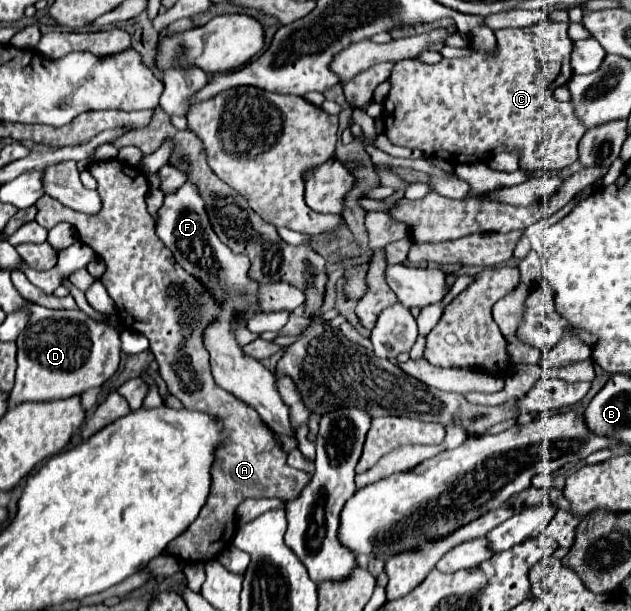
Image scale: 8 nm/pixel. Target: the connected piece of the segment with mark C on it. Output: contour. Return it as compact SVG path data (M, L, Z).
M536 22L532 26L526 28L502 28L502 30L494 30L496 38L498 38L498 50L492 56L484 56L480 52L476 52L470 58L452 58L452 60L440 60L438 64L424 64L420 60L402 60L394 64L394 70L388 78L390 82L390 92L384 100L384 126L386 126L386 136L390 142L398 144L398 146L406 146L406 148L418 148L422 150L426 156L432 158L442 158L450 164L466 164L466 162L482 162L498 152L520 152L520 168L534 172L534 170L542 170L542 172L550 172L550 170L560 170L568 164L572 164L574 160L578 160L578 142L584 136L586 128L574 118L574 108L568 102L558 102L554 98L554 90L562 84L566 84L572 78L572 68L570 68L570 52L572 52L572 40L568 38L568 22Z

